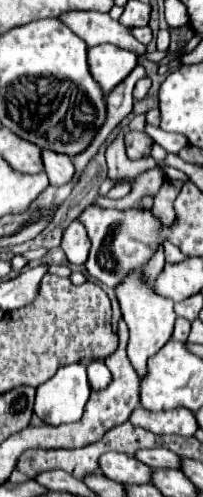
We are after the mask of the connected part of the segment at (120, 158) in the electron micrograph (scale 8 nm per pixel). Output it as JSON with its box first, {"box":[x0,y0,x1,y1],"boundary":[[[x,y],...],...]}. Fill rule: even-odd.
{"box":[106,133,156,181],"boundary":[[[120,133],[116,137],[116,141],[106,149],[106,161],[108,161],[108,177],[112,181],[122,181],[122,179],[134,181],[140,173],[144,173],[156,165],[156,161],[152,157],[138,159],[138,161],[128,159],[128,155],[124,151],[124,133]]]}

